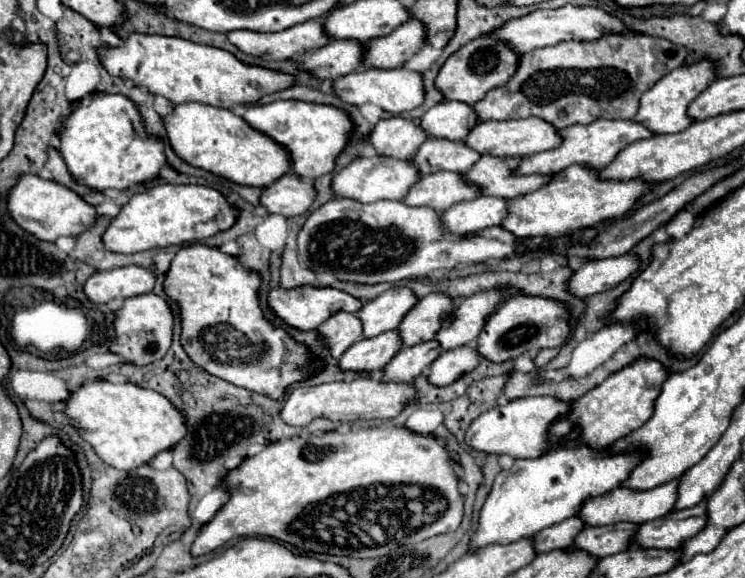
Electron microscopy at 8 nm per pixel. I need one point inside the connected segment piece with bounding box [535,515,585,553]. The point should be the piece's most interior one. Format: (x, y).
(559, 537)

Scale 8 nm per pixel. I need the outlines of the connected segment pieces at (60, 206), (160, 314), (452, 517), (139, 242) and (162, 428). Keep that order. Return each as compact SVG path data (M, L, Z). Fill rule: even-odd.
M23 175L9 195L9 213L11 217L29 233L41 241L55 241L63 235L81 235L97 221L97 211L81 195L69 187L59 187L55 181L45 181L37 175Z
M145 293L137 297L129 297L117 311L115 311L115 341L111 343L111 351L123 355L129 363L147 365L161 359L173 339L173 311L167 299Z
M403 425L367 427L347 433L329 431L321 437L299 435L271 443L223 479L223 483L239 483L239 489L229 495L223 509L201 529L191 553L199 557L215 551L233 537L263 535L295 545L305 553L349 555L357 559L387 555L395 547L415 545L459 527L463 519L463 495L459 493L459 477L453 465L455 461L445 443L407 431Z
M159 185L133 195L123 211L113 219L103 243L115 253L137 253L147 249L165 249L181 243L195 243L227 231L235 225L239 209L223 193L205 185Z
M93 381L81 385L77 391L71 393L67 399L65 415L75 419L75 427L79 429L81 437L93 445L97 455L115 469L135 469L147 465L157 453L167 451L187 435L187 419L183 419L183 411L179 407L171 407L171 401L153 391L145 389L135 383L109 383L109 381Z

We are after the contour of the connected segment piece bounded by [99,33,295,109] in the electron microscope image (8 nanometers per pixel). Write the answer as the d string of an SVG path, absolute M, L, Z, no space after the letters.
M133 33L123 41L123 47L101 49L99 59L111 75L125 77L139 87L143 85L153 95L163 95L175 105L197 101L221 109L233 109L237 105L257 103L265 95L289 89L295 83L293 75L241 63L225 49L165 35Z

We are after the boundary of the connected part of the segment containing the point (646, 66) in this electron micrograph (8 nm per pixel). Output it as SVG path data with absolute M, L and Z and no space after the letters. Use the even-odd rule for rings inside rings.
M643 33L633 35L603 35L597 41L563 41L553 47L535 49L531 53L525 53L519 59L519 69L515 77L499 89L493 89L487 93L487 97L473 105L479 119L521 119L529 115L537 115L549 123L553 123L557 129L571 127L577 123L593 123L595 119L633 119L639 111L639 99L641 95L651 89L661 77L663 69L673 71L681 67L689 57L689 51L683 45L675 45L661 37L651 37Z

